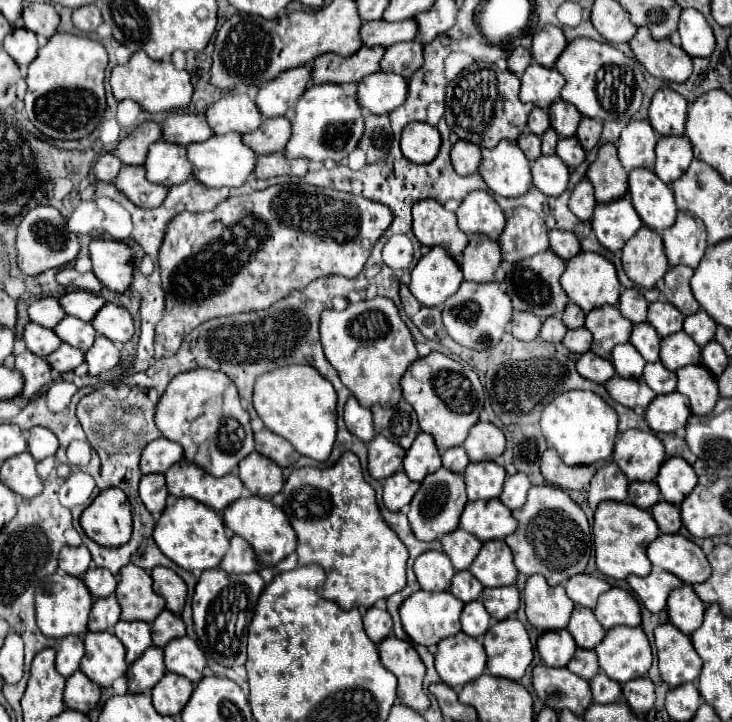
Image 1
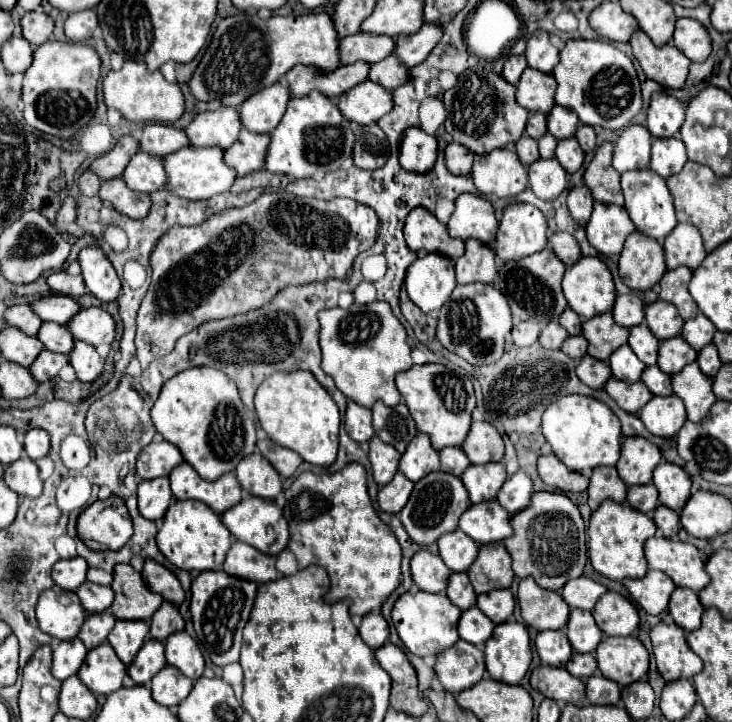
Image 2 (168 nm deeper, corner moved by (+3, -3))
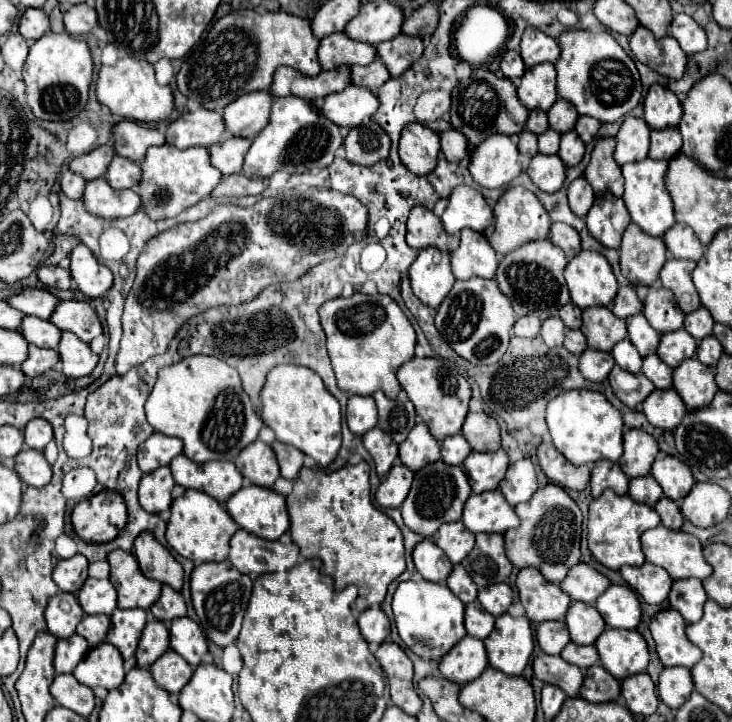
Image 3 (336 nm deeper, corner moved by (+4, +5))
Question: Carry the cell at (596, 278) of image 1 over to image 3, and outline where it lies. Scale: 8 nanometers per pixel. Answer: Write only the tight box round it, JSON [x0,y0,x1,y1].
[566,251,618,309]

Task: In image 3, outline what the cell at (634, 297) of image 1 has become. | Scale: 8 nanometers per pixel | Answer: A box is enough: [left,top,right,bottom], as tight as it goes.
[610,285,642,319]

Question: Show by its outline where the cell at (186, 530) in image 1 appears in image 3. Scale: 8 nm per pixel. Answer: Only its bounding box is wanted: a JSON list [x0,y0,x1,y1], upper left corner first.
[166,489,240,563]

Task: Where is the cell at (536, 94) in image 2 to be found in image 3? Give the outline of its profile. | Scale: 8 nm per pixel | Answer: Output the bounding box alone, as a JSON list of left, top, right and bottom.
[518,63,558,111]

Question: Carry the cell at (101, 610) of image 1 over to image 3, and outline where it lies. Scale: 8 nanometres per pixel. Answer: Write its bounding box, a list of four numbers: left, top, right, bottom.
[76,615,110,647]

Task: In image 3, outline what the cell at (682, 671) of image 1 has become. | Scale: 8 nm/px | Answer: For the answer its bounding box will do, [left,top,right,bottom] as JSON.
[650,609,702,667]

